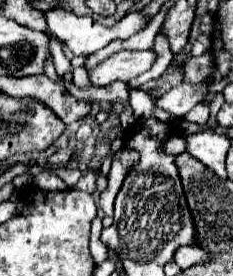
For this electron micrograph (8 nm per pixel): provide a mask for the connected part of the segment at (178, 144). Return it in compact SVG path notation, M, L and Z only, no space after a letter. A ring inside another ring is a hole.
M172 135L172 137L166 141L164 151L166 151L166 153L170 153L170 155L180 155L182 151L186 151L184 137L182 137L182 135Z

